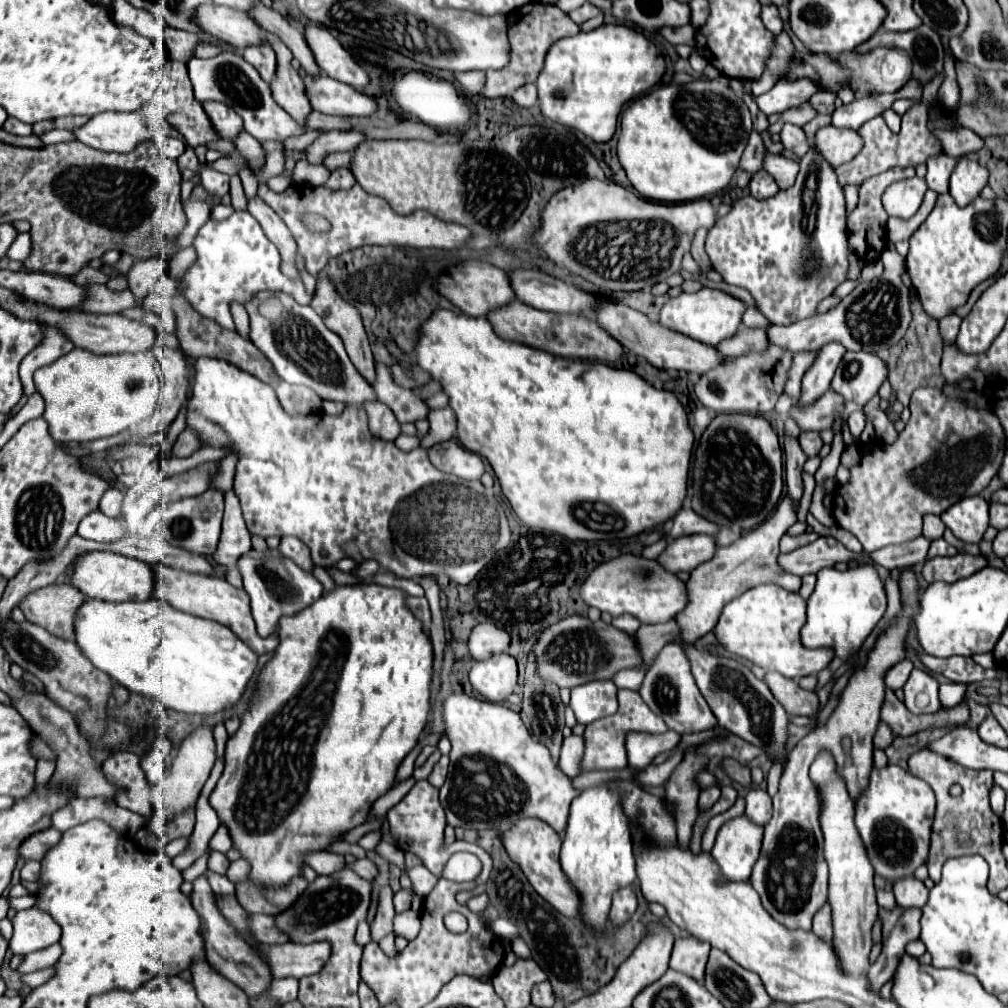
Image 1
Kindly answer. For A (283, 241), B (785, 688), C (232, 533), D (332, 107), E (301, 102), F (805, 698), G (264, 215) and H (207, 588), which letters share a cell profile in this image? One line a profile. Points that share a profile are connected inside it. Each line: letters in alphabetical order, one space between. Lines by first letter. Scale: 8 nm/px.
A G
B F
C
D
E
H

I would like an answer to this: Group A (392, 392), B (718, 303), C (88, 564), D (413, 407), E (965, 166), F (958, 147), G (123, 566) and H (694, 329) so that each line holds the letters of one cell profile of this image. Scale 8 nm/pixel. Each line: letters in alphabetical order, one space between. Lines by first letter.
A D
B H
C G
E
F

